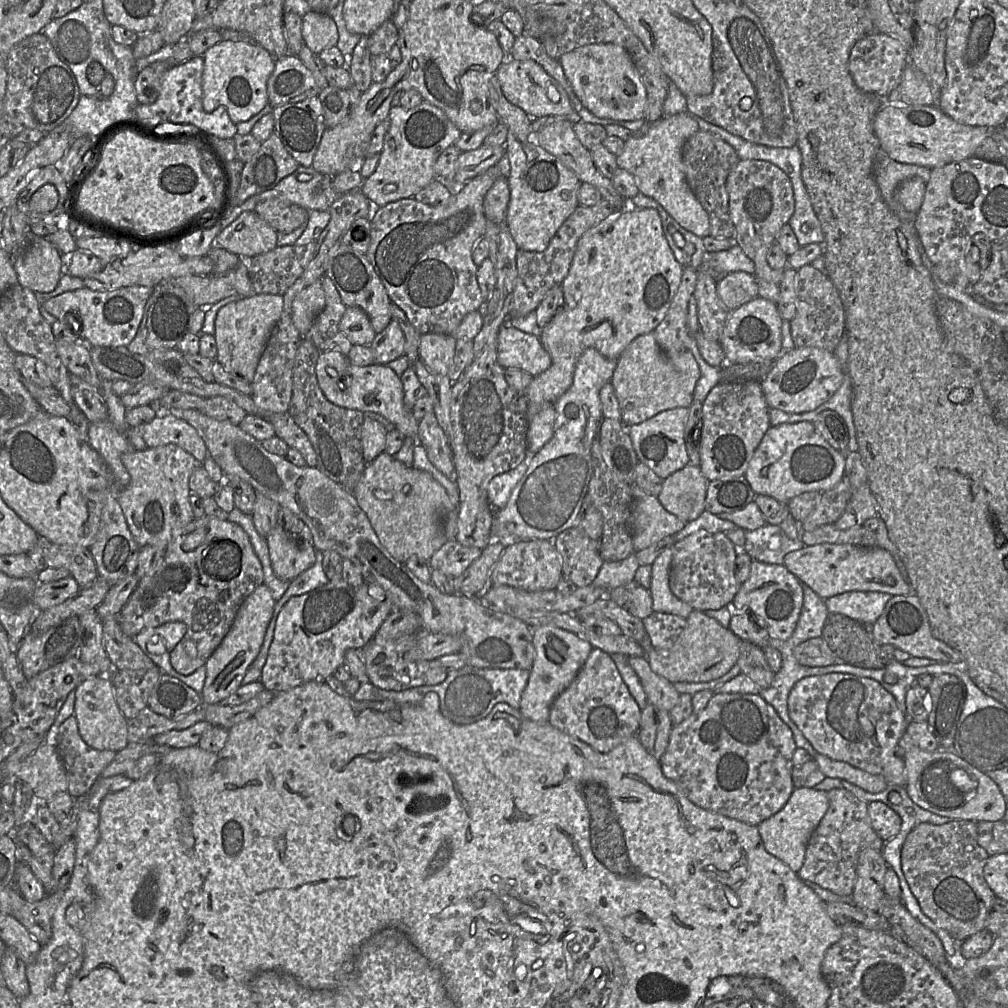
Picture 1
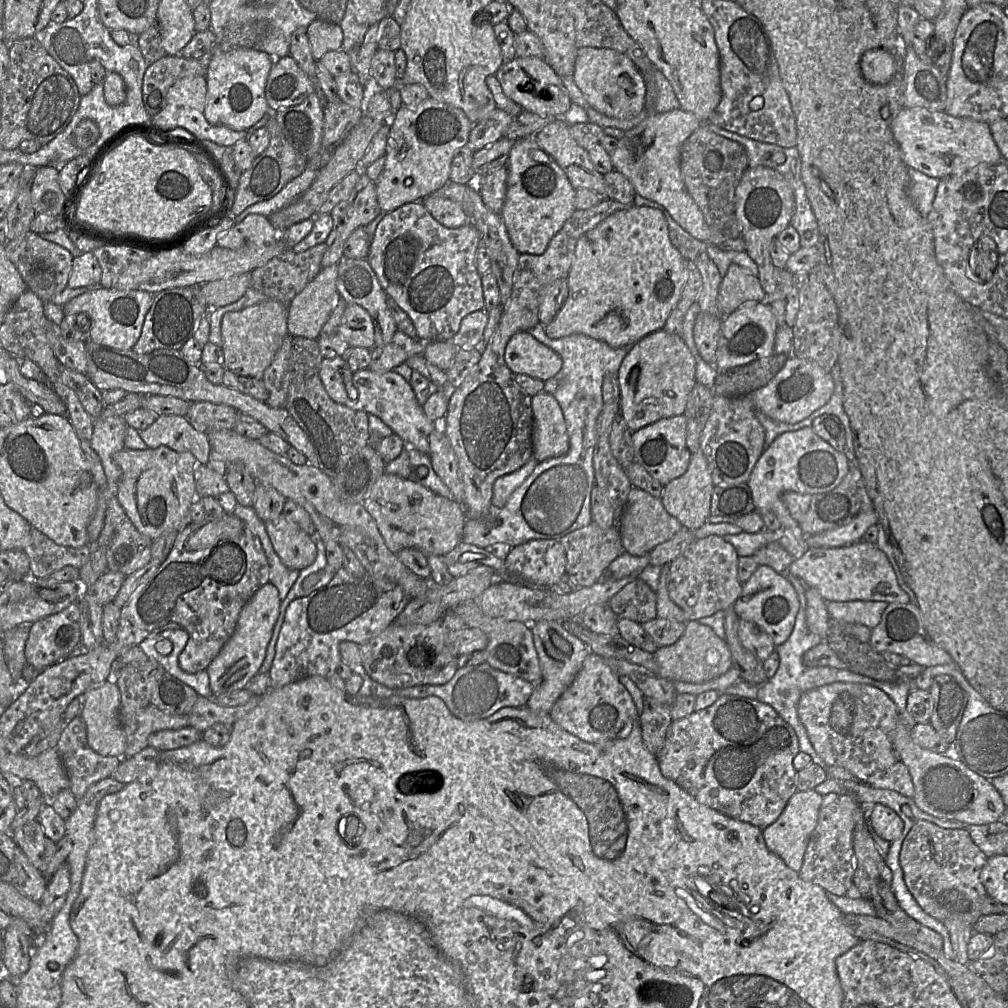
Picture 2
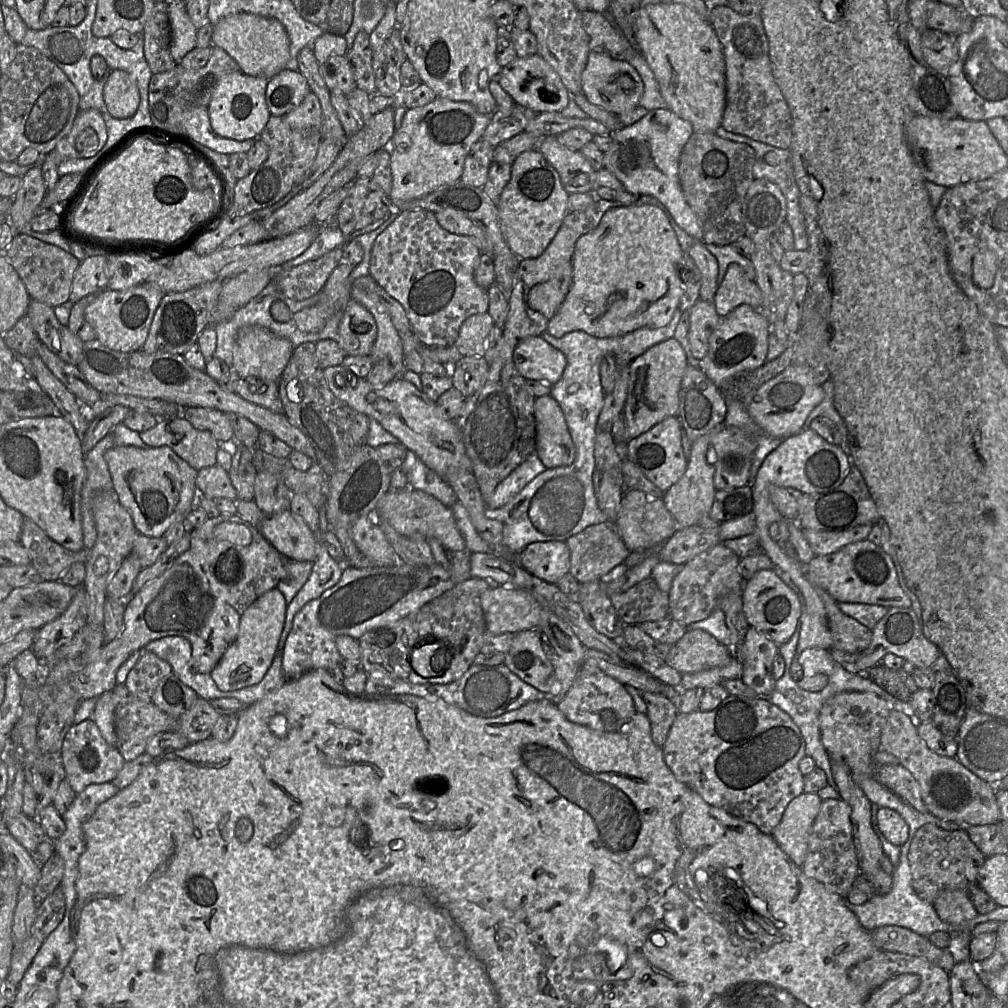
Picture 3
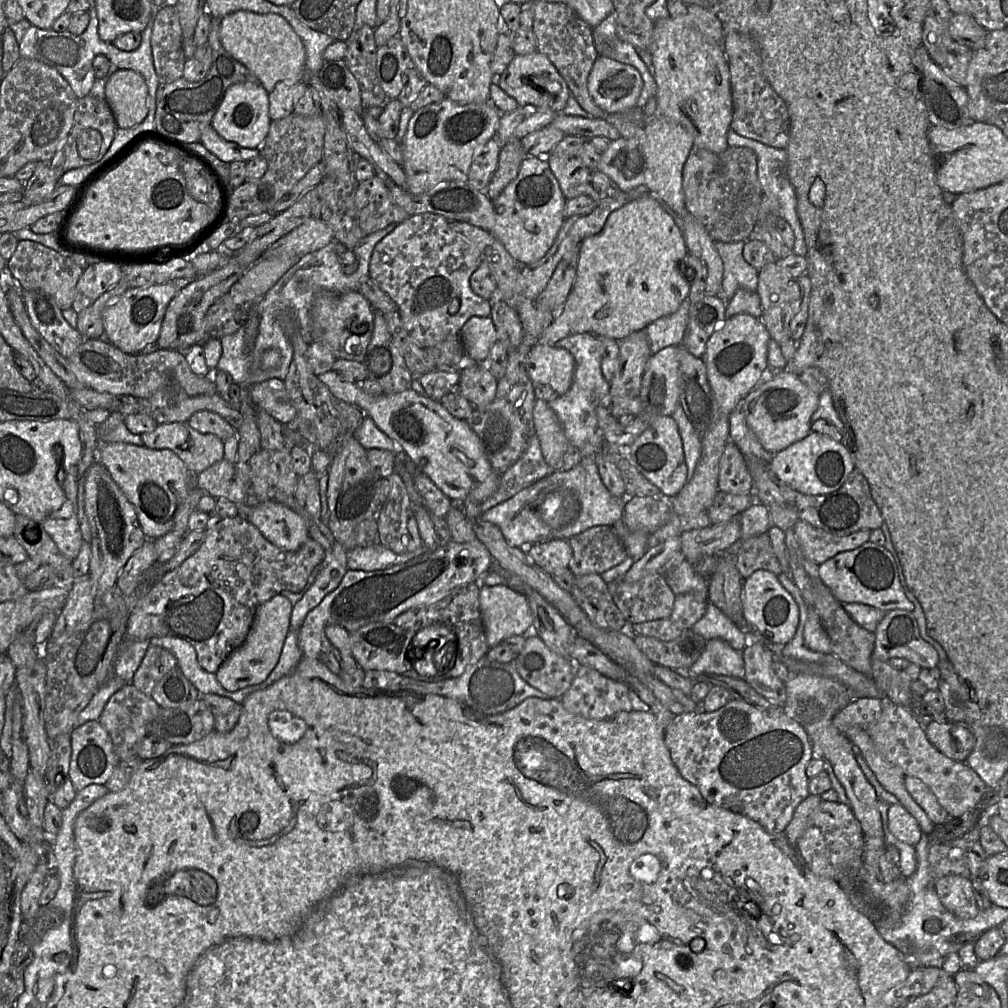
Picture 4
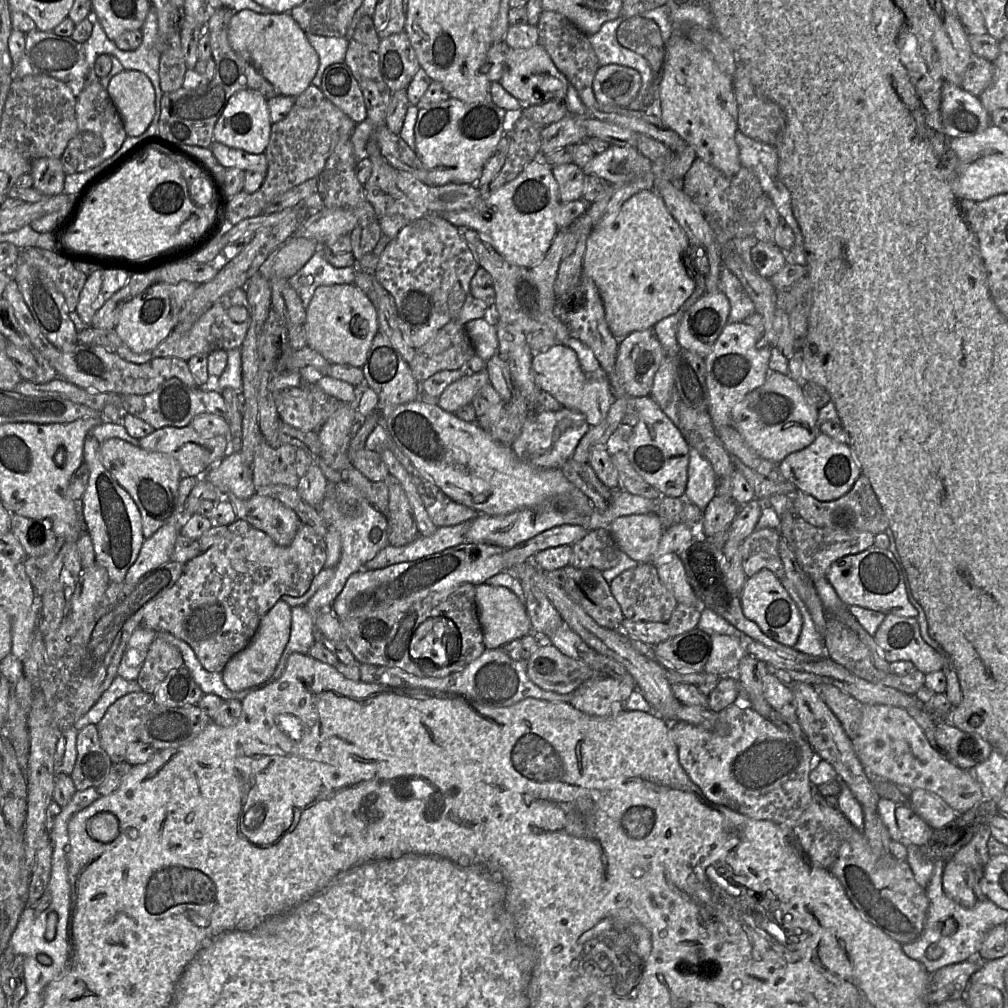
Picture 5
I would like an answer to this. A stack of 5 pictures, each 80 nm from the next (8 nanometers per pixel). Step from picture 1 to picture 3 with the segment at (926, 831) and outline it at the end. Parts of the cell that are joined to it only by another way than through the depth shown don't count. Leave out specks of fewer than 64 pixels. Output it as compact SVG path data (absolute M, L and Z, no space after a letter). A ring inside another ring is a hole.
M925 823L916 831L908 851L912 888L921 900L932 904L943 890L963 889L969 891L970 886L977 883L978 872L985 859L986 857L971 841L965 829L944 830L932 823Z

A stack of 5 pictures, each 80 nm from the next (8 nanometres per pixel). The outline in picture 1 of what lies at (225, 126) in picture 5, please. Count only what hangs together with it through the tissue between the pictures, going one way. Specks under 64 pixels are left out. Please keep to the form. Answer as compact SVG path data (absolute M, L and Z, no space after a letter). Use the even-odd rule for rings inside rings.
M221 39L208 48L202 57L202 104L207 113L224 106L231 121L238 124L248 121L269 104L267 82L276 59L261 45L249 40Z

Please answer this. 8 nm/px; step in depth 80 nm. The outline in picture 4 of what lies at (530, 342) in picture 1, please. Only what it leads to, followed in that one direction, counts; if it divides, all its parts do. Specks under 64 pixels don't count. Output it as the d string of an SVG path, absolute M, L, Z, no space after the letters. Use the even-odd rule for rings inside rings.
M538 342L527 355L526 370L533 384L547 385L557 395L563 395L571 387L575 360L566 349Z

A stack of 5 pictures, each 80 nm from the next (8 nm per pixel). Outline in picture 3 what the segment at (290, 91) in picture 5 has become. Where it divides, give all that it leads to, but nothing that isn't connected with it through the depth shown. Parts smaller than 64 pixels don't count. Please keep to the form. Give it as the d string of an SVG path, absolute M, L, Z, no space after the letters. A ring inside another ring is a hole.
M239 12L228 15L213 26L212 45L223 49L245 74L267 79L287 68L290 39L284 25L276 18Z

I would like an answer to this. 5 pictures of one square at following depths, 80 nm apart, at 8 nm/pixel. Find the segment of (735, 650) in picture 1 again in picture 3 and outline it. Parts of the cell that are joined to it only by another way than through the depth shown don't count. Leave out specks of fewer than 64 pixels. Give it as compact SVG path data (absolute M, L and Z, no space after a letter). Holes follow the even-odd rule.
M688 628L672 645L665 663L681 674L695 673L726 664L731 653L728 647L701 629Z

